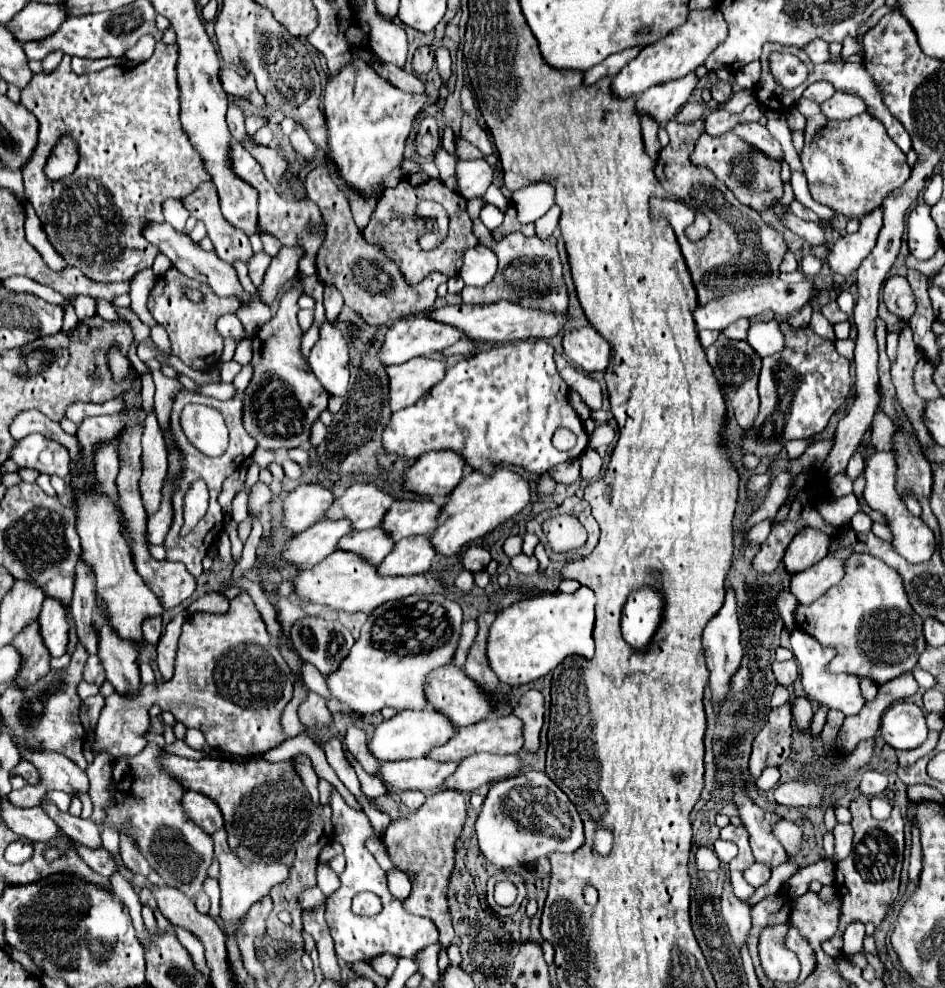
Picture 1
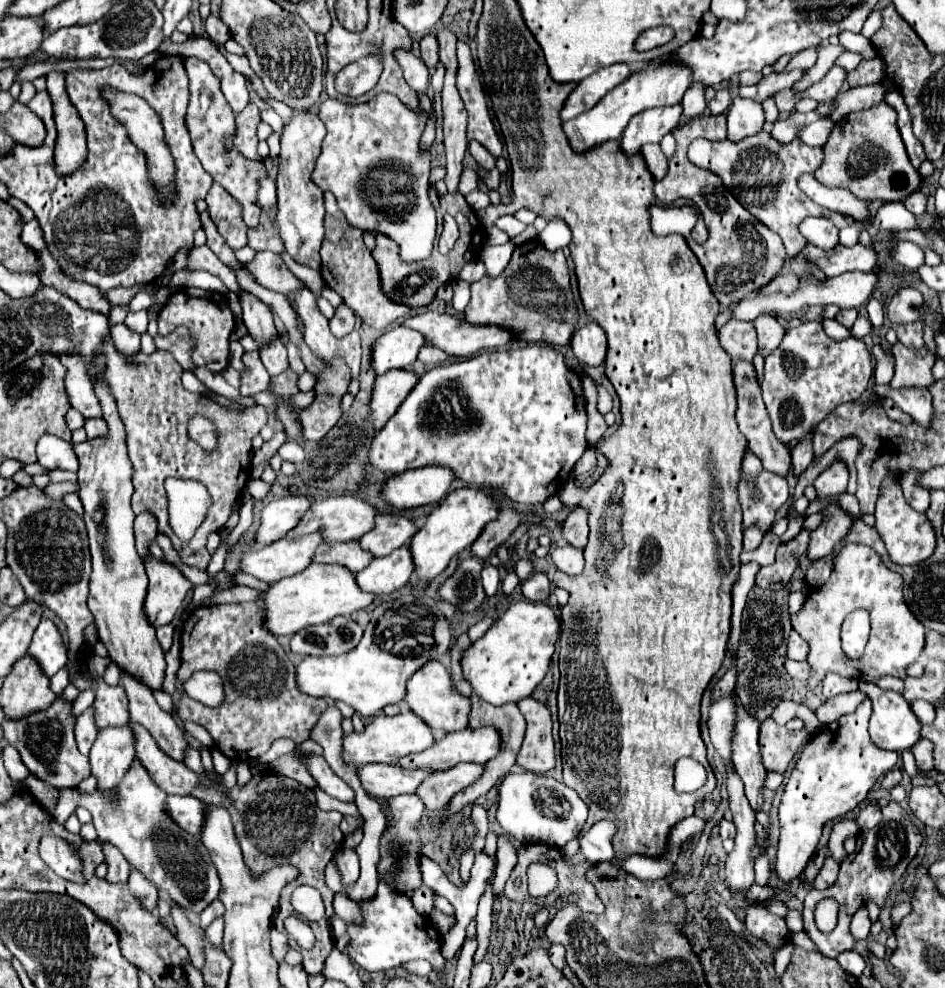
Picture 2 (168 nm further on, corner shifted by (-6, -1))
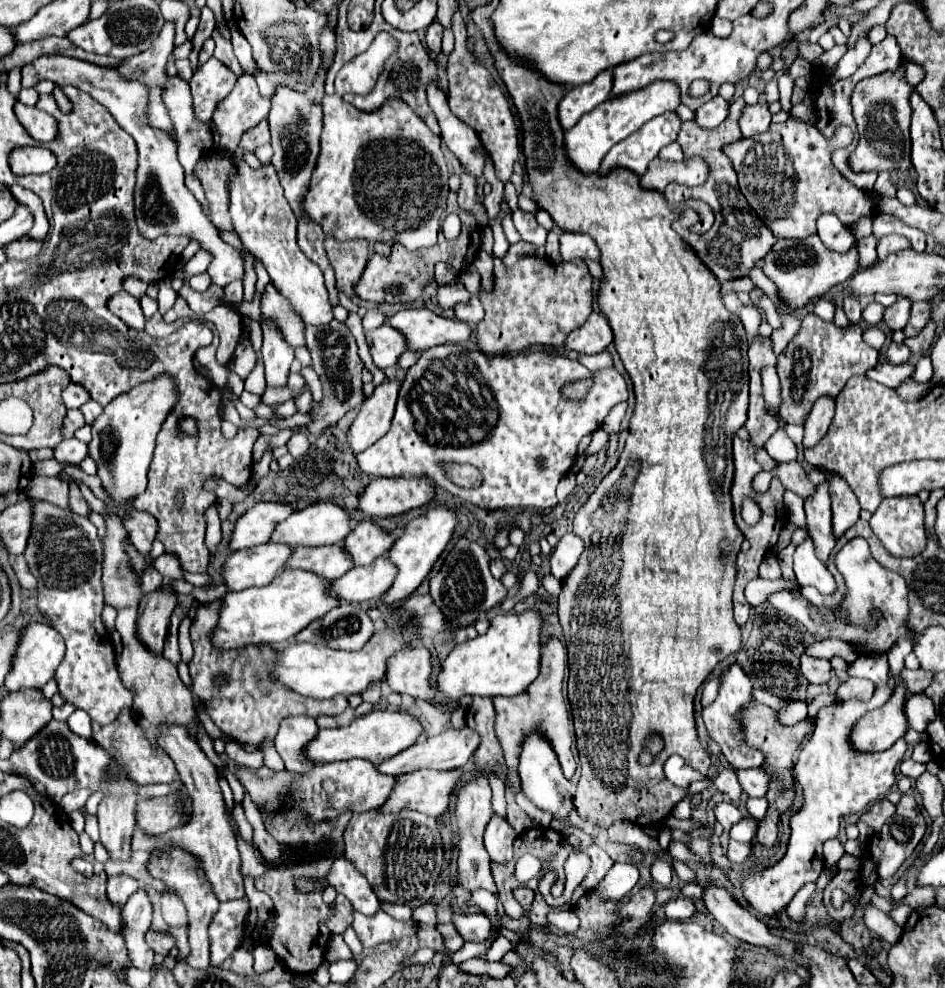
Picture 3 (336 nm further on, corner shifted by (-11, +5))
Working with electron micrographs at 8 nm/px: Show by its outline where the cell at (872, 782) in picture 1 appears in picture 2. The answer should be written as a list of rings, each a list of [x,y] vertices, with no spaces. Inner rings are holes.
[[[894,767],[892,771],[886,773],[886,777],[884,777],[884,781],[882,781],[882,787],[884,787],[884,789],[892,789],[892,787],[896,787],[900,781],[902,781],[902,769],[900,769],[900,767]]]

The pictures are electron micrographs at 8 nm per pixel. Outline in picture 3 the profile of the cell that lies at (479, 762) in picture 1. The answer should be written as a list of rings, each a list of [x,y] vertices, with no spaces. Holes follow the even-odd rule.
[[[419,769],[415,773],[407,773],[399,777],[391,797],[381,807],[383,811],[401,811],[403,807],[421,811],[431,817],[439,817],[445,813],[449,805],[451,791],[461,779],[461,771],[435,771],[435,769]]]

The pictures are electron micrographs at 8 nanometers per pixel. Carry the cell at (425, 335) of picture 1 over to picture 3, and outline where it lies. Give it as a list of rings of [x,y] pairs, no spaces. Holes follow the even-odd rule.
[[[381,325],[379,329],[369,331],[367,343],[371,347],[373,363],[385,371],[389,367],[395,367],[399,357],[407,351],[407,339],[397,329],[391,329],[389,325]]]

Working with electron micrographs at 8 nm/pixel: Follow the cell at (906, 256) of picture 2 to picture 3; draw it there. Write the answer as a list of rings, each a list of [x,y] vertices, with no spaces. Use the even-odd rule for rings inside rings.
[[[885,235],[879,239],[877,243],[877,257],[879,259],[885,259],[887,255],[895,253],[895,251],[903,251],[903,249],[911,249],[911,243],[907,237],[903,235]]]

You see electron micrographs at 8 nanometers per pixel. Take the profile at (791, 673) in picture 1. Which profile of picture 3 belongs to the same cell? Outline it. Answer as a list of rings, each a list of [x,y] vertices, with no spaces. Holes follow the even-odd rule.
[[[801,655],[801,673],[809,683],[827,683],[831,677],[831,665],[827,659],[813,659],[807,655]]]

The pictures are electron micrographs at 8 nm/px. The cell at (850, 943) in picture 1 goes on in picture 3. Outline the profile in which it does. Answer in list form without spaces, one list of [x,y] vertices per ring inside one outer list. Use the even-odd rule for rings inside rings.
[[[867,903],[863,907],[863,923],[865,923],[867,929],[871,929],[873,933],[877,933],[887,943],[895,943],[901,937],[901,929],[889,919],[889,915],[885,915],[883,911],[879,911],[871,903]]]

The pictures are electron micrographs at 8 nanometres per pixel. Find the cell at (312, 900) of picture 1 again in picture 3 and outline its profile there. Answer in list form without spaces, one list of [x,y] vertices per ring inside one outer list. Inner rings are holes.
[[[353,909],[353,929],[357,931],[359,941],[367,949],[375,949],[379,945],[393,943],[401,937],[415,935],[413,921],[397,921],[381,909],[379,909],[379,913],[375,913],[371,917],[363,917],[363,915],[355,913],[355,909]]]

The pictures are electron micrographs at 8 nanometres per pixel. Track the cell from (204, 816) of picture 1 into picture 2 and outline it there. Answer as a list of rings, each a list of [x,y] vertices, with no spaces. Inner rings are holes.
[[[168,795],[164,809],[180,829],[192,835],[198,835],[198,831],[202,829],[202,801],[200,799],[192,795],[184,795],[184,797]]]

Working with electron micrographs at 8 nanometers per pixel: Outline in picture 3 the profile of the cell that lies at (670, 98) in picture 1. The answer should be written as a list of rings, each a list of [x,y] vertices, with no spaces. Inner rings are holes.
[[[663,113],[661,117],[653,117],[639,131],[613,145],[601,161],[599,171],[605,173],[615,167],[625,167],[635,173],[645,173],[649,161],[659,153],[659,149],[675,141],[679,125],[681,119],[677,113]]]

